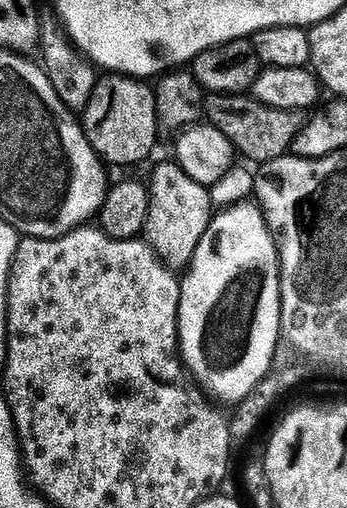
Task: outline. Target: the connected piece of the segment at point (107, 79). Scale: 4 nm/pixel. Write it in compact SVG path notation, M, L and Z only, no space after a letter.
M119 74L99 77L89 104L82 111L82 123L90 146L105 165L128 168L142 163L155 150L156 139L162 136L155 96L155 87L143 79Z

